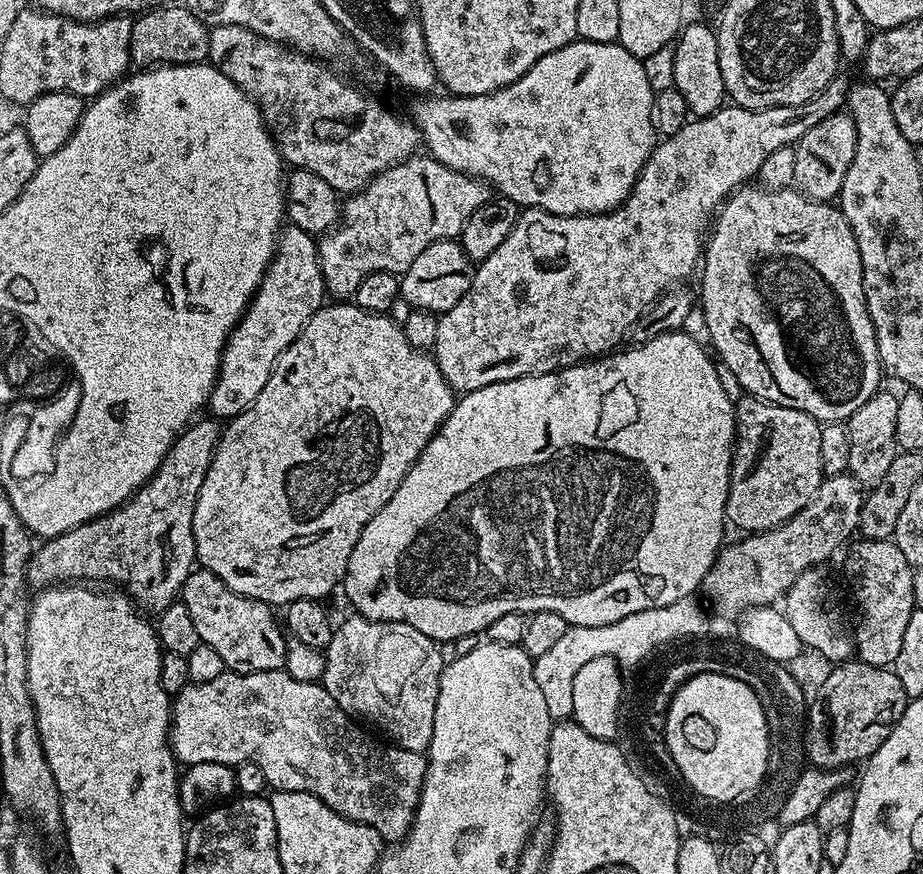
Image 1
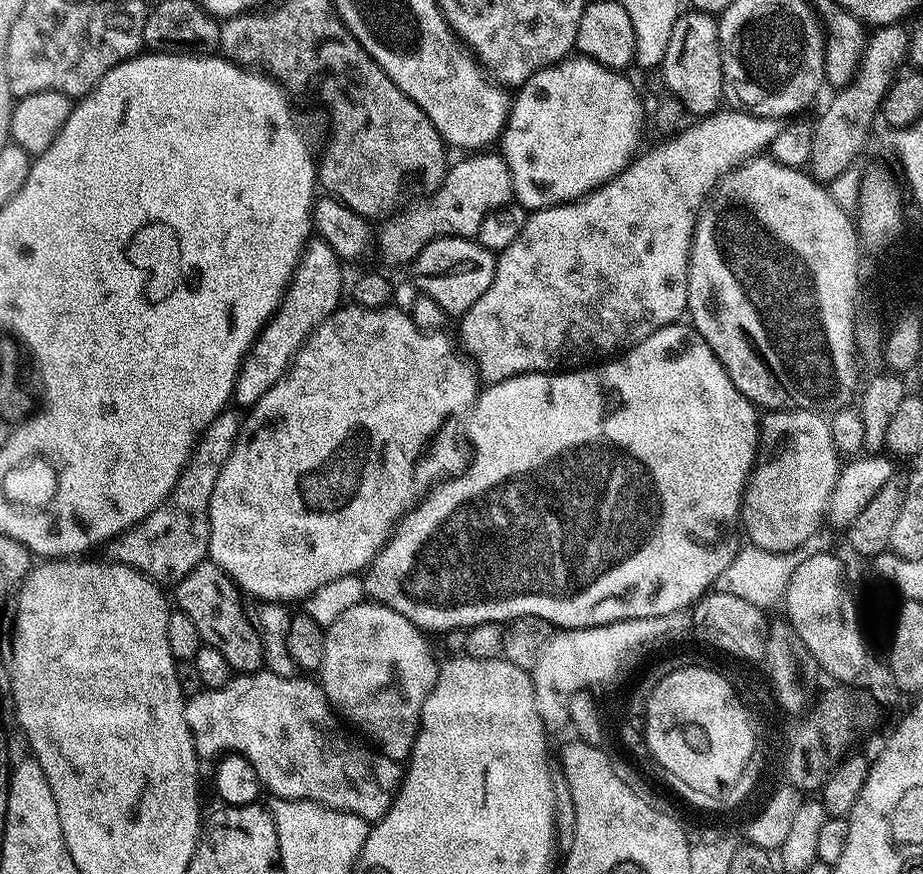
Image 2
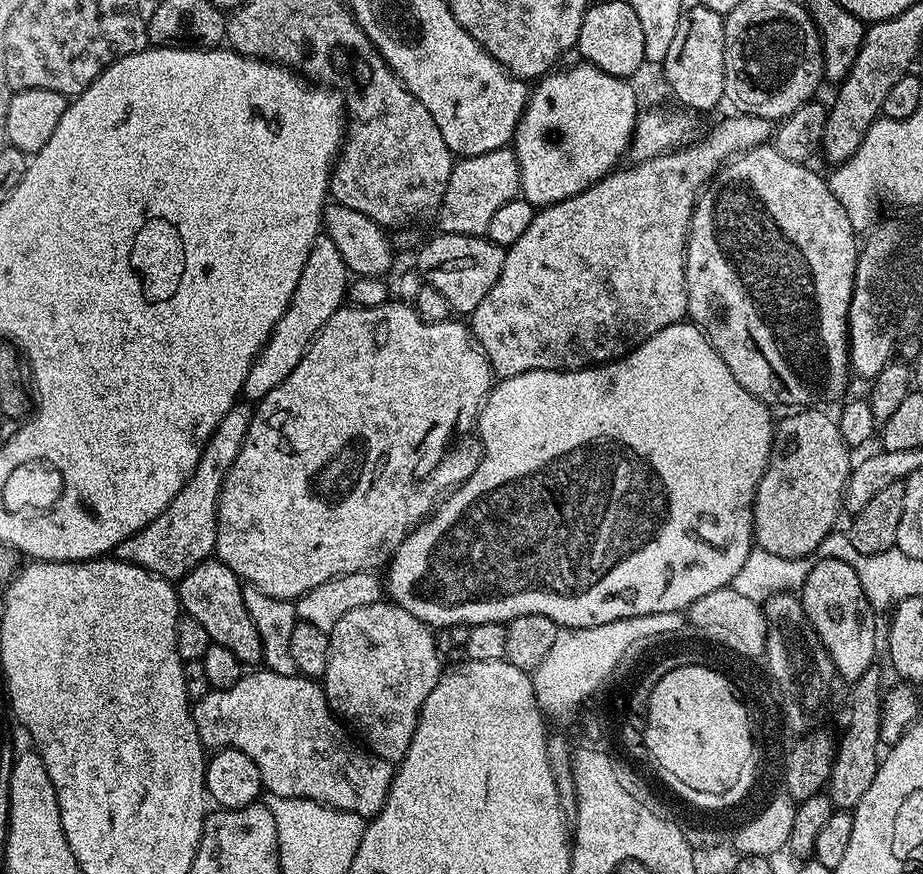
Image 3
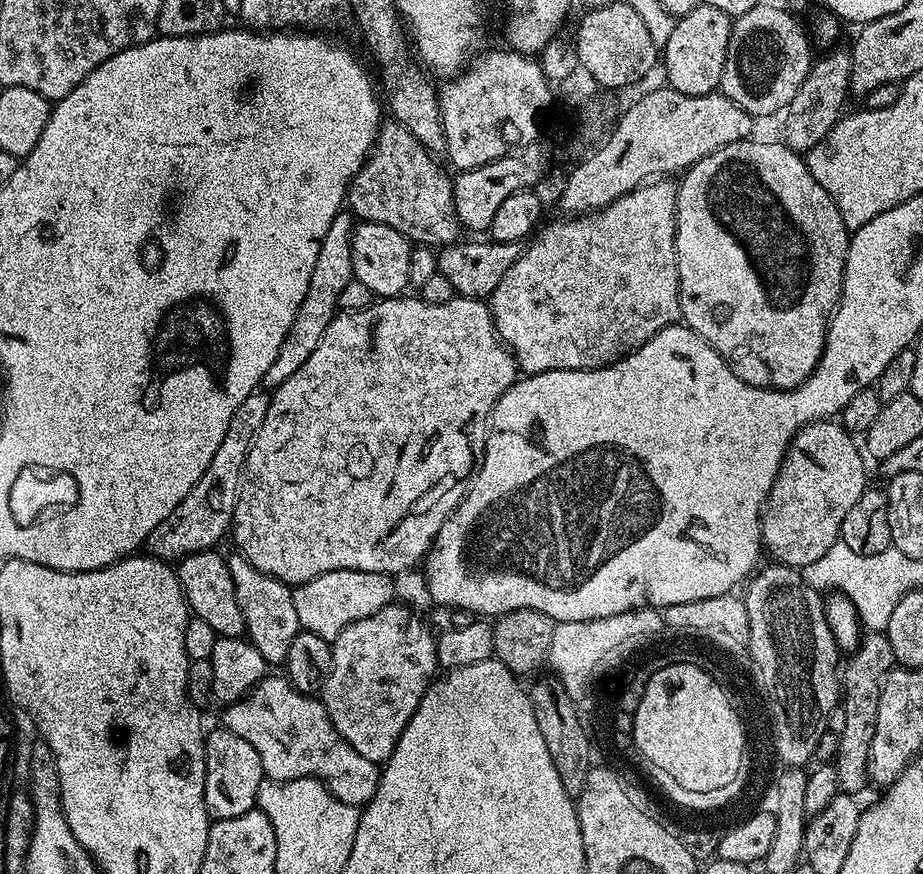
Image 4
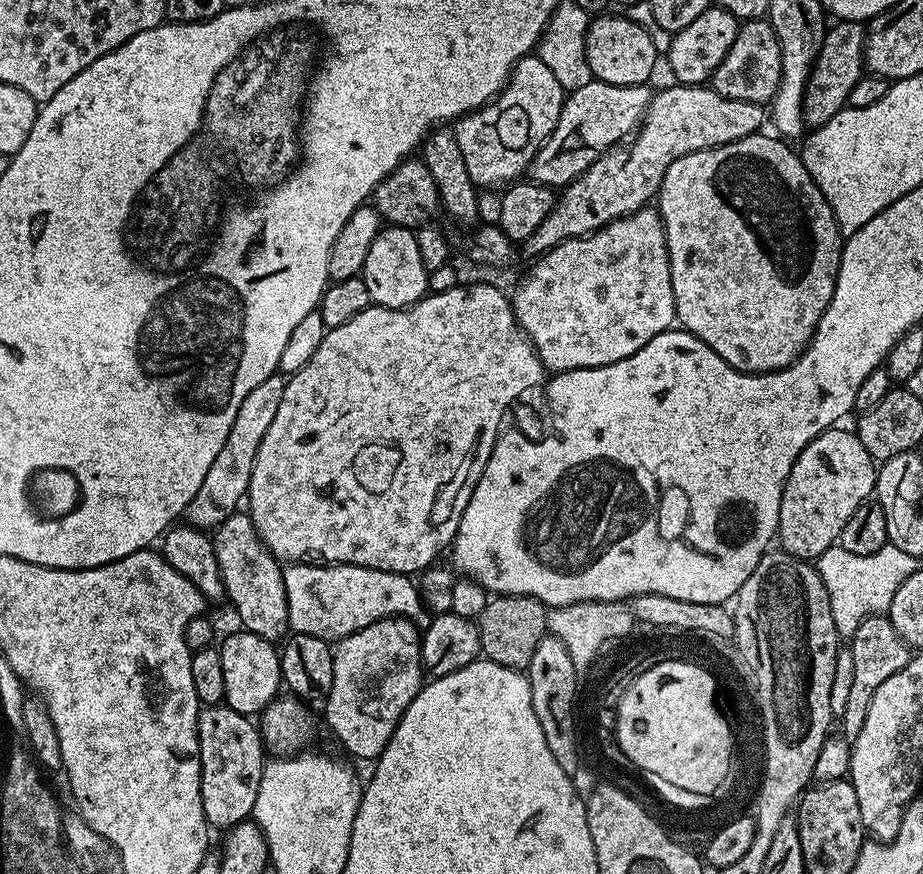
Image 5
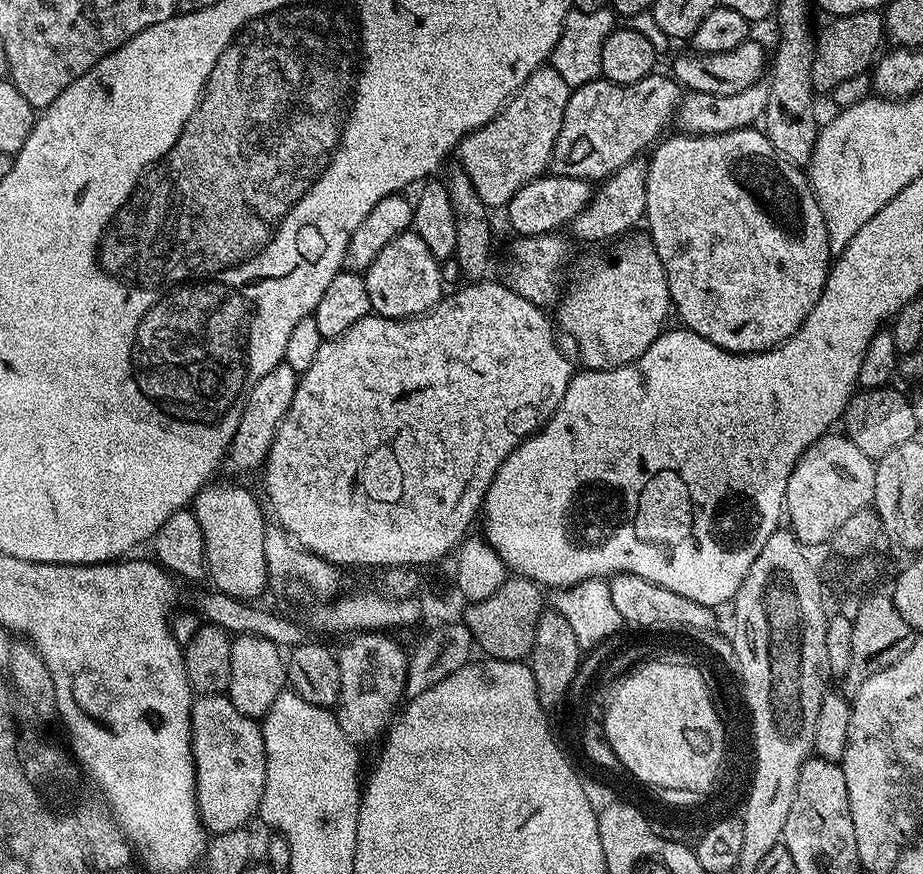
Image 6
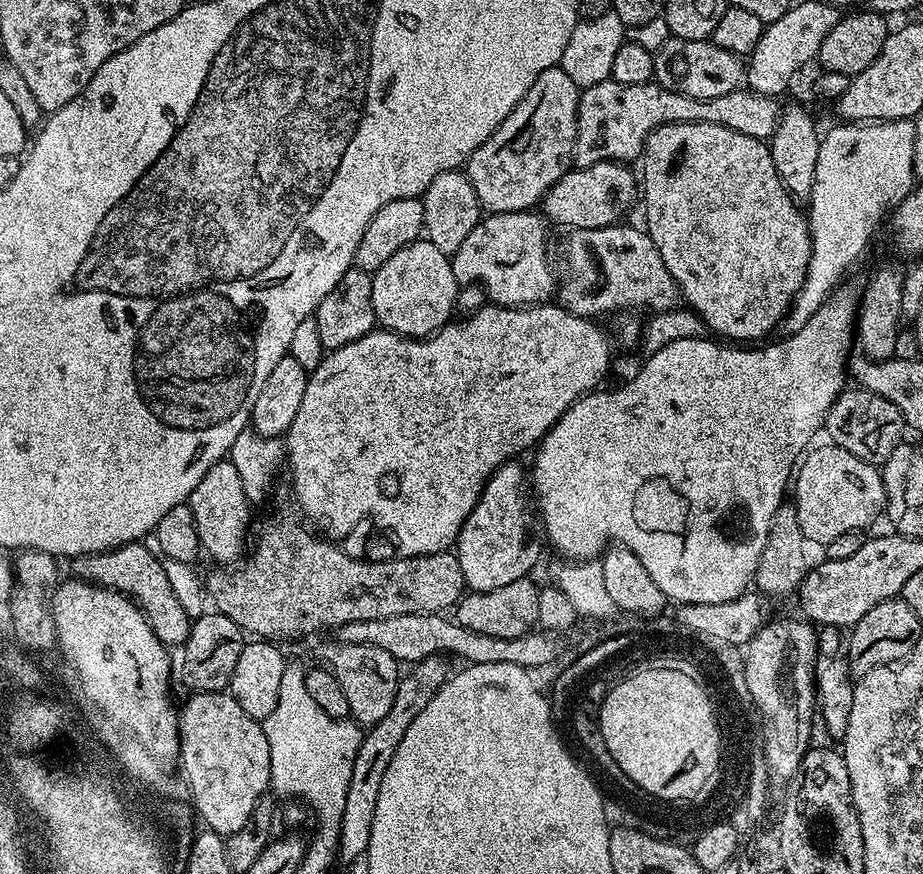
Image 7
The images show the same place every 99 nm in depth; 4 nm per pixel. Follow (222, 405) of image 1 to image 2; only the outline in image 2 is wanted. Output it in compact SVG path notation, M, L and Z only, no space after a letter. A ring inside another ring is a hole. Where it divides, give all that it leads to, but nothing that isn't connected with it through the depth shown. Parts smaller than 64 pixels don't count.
M319 238L309 239L304 245L304 253L292 272L292 279L284 291L284 299L279 308L273 312L268 323L260 329L256 341L248 350L240 365L240 373L236 375L235 403L251 406L270 390L284 376L296 353L304 347L308 335L326 319L331 312L341 307L340 291L345 291L344 272L342 261L336 251L324 240Z

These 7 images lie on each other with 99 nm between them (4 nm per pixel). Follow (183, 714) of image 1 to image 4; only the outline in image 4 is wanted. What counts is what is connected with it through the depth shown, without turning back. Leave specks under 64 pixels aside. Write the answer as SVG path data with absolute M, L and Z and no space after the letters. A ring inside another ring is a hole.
M265 675L264 679L248 693L223 709L223 727L228 728L240 738L246 738L254 750L258 750L258 758L262 758L262 770L270 780L297 780L313 776L331 790L338 799L347 804L363 806L370 798L374 798L374 790L378 790L381 765L370 762L370 758L362 758L350 742L338 734L334 722L330 722L330 714L326 714L323 703L315 695L300 692L283 675Z

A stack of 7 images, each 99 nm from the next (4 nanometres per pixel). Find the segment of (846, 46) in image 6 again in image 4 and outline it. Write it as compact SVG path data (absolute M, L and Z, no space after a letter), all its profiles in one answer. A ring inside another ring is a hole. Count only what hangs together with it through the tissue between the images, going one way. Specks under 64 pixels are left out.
M848 50L840 51L825 51L821 55L824 57L821 60L819 57L813 63L811 70L806 74L806 82L802 82L798 94L794 94L787 106L786 115L783 117L785 120L782 140L793 152L807 154L814 146L818 146L818 142L822 142L822 138L826 138L826 134L830 134L832 127L845 115L844 103L850 100L852 87L852 53Z

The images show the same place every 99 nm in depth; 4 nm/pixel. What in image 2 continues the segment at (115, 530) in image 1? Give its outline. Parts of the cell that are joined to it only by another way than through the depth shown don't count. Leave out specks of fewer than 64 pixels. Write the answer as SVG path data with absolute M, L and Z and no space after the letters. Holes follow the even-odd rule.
M232 411L219 412L214 422L200 435L200 441L196 443L192 457L188 459L188 465L176 479L176 485L172 487L167 500L158 505L149 516L142 518L139 524L132 525L116 537L114 541L115 547L117 546L115 559L119 563L129 564L161 586L175 586L182 578L186 578L186 574L190 574L190 570L194 570L194 566L198 566L206 559L208 556L208 499L210 494L214 494L214 482L218 482L218 474L226 458L232 453L242 423L241 413Z

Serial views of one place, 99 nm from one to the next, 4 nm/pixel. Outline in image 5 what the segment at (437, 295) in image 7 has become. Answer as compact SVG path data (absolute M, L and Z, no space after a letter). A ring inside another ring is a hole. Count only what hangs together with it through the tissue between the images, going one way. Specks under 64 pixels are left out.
M381 227L374 242L370 242L362 275L366 282L366 290L370 290L372 304L377 308L408 308L412 304L417 304L430 292L429 270L422 262L415 231L410 228Z

